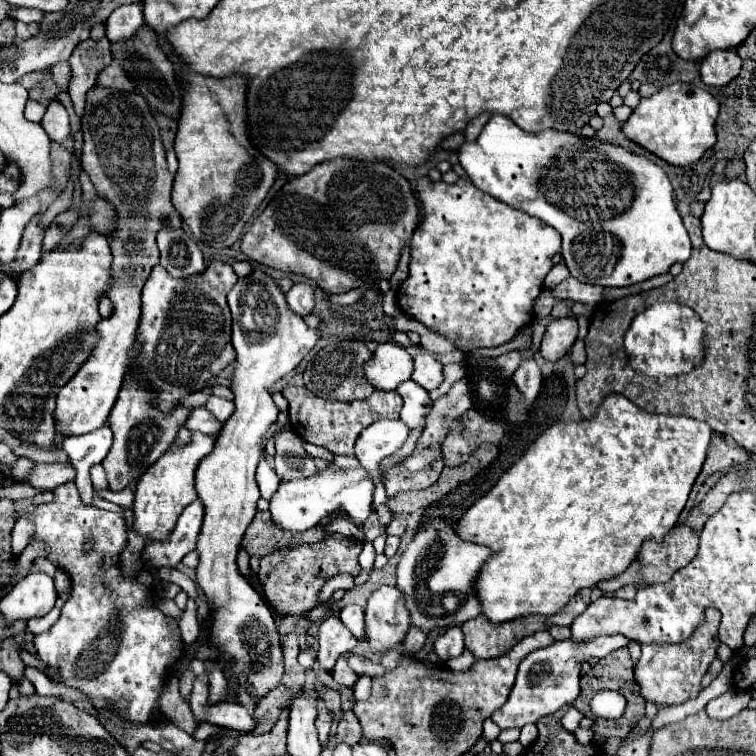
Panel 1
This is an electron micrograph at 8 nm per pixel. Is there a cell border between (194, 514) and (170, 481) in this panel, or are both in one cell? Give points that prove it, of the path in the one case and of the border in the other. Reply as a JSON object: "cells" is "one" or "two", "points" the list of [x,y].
{"cells":"two","points":[[148,542],[167,540],[184,508],[189,506],[194,500],[199,499]]}

